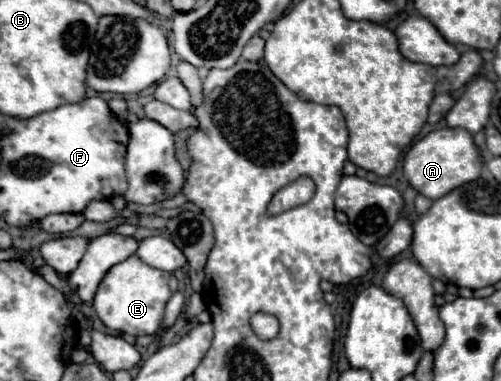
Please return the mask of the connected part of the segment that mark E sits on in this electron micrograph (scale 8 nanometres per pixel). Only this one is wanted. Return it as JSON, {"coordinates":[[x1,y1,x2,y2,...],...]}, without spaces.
{"coordinates":[[130,256,124,262,114,264,106,276,102,278,96,296,94,296,94,310,98,318,106,324,110,330,120,330,132,336,142,336,142,334,156,334,158,324,164,312,164,306,168,298,172,296,168,288,168,272,150,268,144,264,138,256]]}

